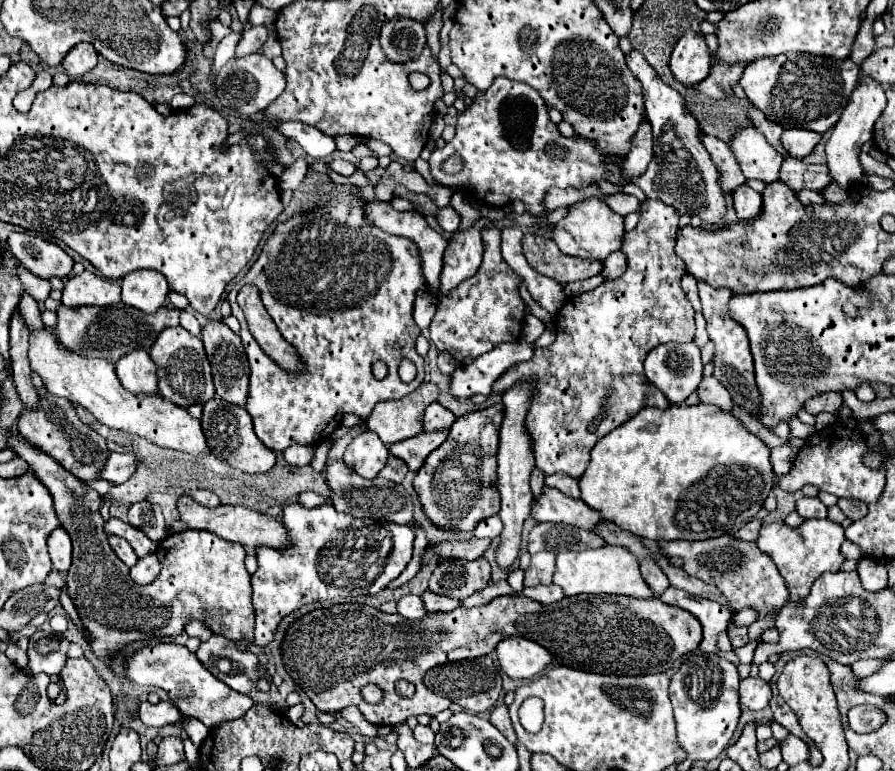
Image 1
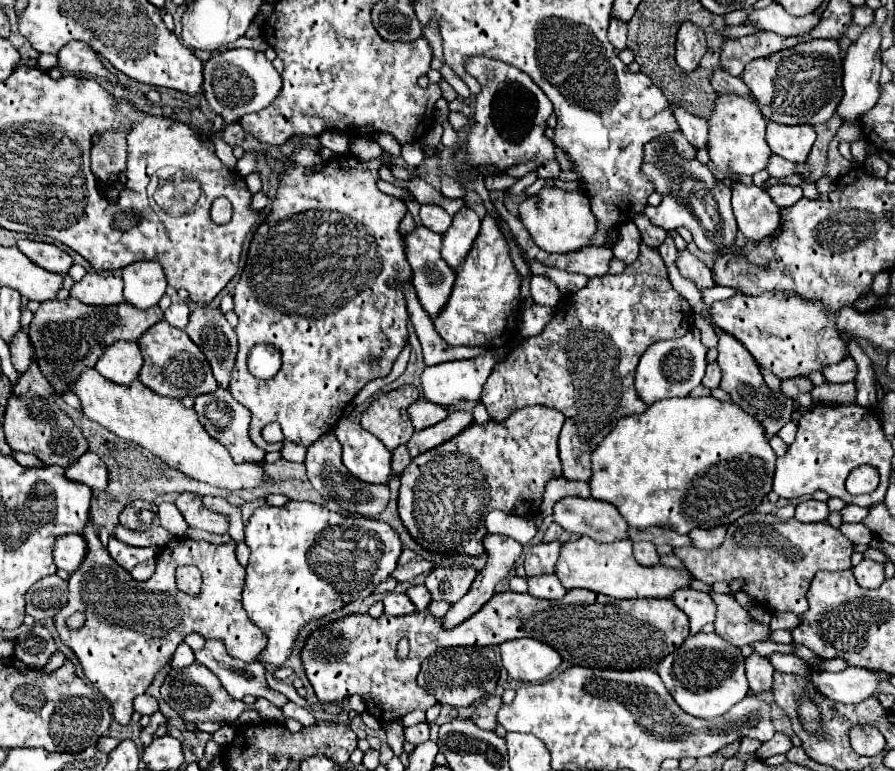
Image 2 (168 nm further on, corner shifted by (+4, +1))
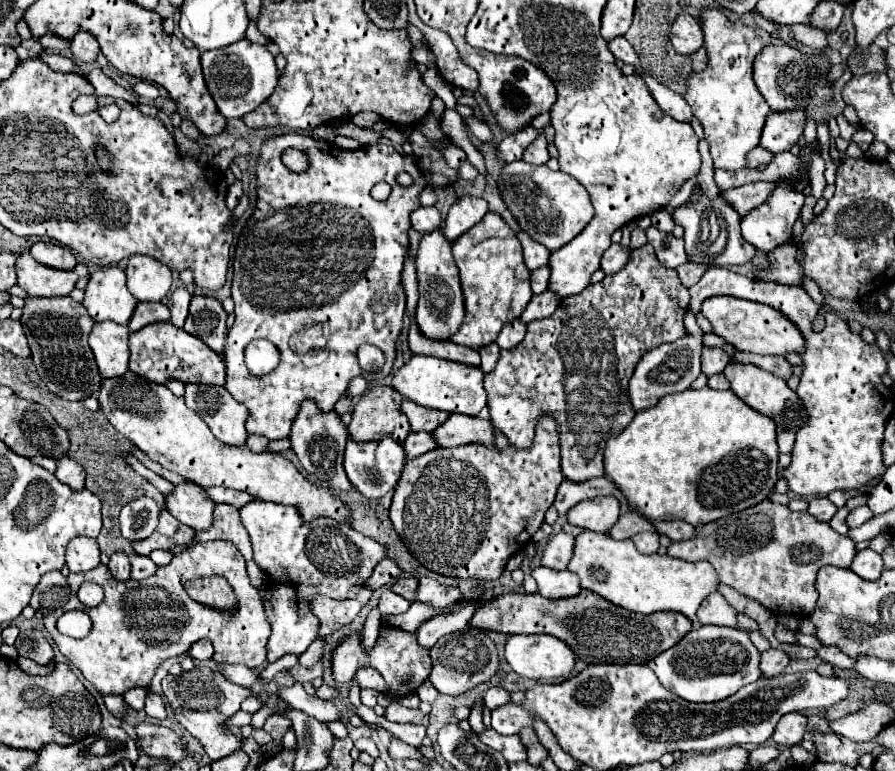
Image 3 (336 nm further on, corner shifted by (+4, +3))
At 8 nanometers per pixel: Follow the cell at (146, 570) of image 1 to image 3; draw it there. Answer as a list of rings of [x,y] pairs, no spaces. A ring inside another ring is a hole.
[[[130,556],[130,562],[132,562],[132,578],[134,580],[144,580],[144,578],[150,578],[158,566],[148,558],[148,556]]]

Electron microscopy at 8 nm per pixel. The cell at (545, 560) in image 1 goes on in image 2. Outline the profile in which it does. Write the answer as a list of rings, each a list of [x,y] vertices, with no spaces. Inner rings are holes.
[[[550,542],[550,544],[536,544],[526,552],[524,568],[526,576],[542,576],[554,572],[554,564],[558,560],[560,552],[560,542]]]

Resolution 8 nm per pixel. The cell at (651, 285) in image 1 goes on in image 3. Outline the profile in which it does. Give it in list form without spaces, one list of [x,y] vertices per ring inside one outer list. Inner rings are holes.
[[[650,244],[634,250],[630,262],[618,274],[606,276],[606,280],[586,286],[580,294],[564,298],[550,318],[528,324],[528,332],[516,348],[500,350],[496,368],[484,376],[490,422],[510,444],[526,450],[528,444],[532,444],[538,420],[552,416],[560,434],[562,474],[572,482],[604,476],[602,456],[608,434],[620,434],[636,414],[628,398],[628,380],[644,352],[688,334],[684,328],[688,300],[688,288],[682,286],[676,270],[662,266]]]

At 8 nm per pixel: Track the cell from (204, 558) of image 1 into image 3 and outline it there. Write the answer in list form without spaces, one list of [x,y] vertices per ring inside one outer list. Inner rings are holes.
[[[204,542],[194,544],[172,558],[168,566],[156,570],[152,578],[142,582],[126,580],[118,582],[112,578],[108,566],[100,564],[98,568],[86,574],[68,576],[68,586],[72,592],[78,592],[80,584],[92,580],[104,588],[104,602],[96,608],[86,608],[76,596],[64,604],[62,612],[84,610],[92,622],[92,632],[82,638],[62,636],[56,628],[56,620],[62,612],[44,614],[44,626],[54,638],[60,652],[84,674],[88,682],[104,694],[124,694],[136,686],[148,686],[156,666],[166,658],[178,658],[190,650],[190,646],[202,638],[208,638],[214,646],[214,660],[224,664],[244,664],[248,668],[266,664],[266,642],[270,636],[270,622],[264,614],[264,604],[258,590],[250,584],[246,572],[246,560],[238,554],[238,548],[232,542]],[[196,576],[224,576],[234,592],[238,594],[238,610],[222,612],[210,610],[204,604],[194,602],[186,590],[184,582]]]

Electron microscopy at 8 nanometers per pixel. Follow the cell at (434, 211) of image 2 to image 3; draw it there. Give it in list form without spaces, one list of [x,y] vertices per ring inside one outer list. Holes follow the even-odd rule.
[[[418,208],[410,214],[410,222],[412,222],[412,228],[418,230],[420,234],[426,234],[426,232],[432,232],[440,226],[440,212],[438,208]]]

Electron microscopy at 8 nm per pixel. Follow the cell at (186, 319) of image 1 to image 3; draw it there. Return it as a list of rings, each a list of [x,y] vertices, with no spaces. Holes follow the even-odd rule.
[[[176,288],[176,290],[172,292],[172,296],[170,296],[170,304],[168,304],[170,314],[172,314],[170,324],[174,324],[176,328],[182,328],[182,324],[184,324],[184,320],[186,320],[186,316],[188,316],[190,298],[192,298],[192,296],[190,296],[190,292],[188,292],[186,288]]]

